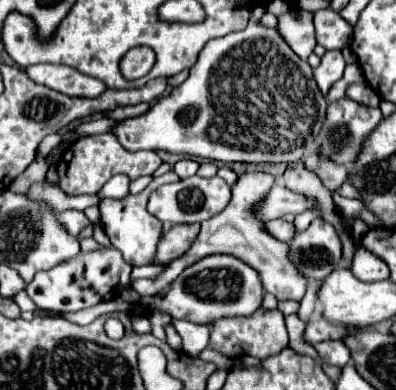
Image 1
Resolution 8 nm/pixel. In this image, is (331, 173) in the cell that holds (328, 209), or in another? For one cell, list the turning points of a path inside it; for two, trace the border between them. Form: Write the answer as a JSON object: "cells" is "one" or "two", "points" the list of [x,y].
{"cells":"two","points":[[304,159],[307,168],[316,172],[320,176],[321,182],[332,193]]}

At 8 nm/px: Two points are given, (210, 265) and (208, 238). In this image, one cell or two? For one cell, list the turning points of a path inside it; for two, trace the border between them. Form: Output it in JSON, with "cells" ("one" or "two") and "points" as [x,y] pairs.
{"cells":"two","points":[[174,281],[185,268],[192,266],[195,262],[199,262],[201,258],[212,256],[213,254],[235,256],[235,258],[238,258],[250,267]]}

